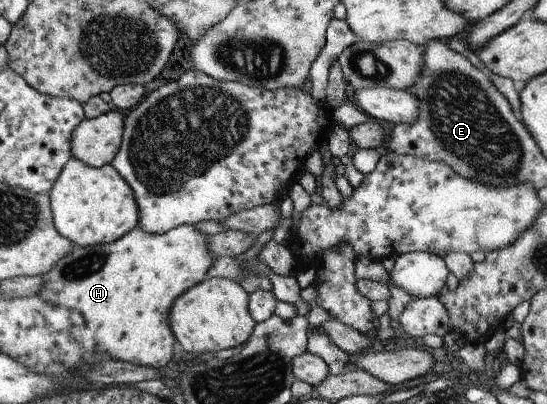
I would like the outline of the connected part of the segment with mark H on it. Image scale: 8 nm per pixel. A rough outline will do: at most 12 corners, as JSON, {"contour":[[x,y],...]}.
{"contour":[[192,224],[76,247],[36,296],[158,370],[179,295],[216,259]]}

